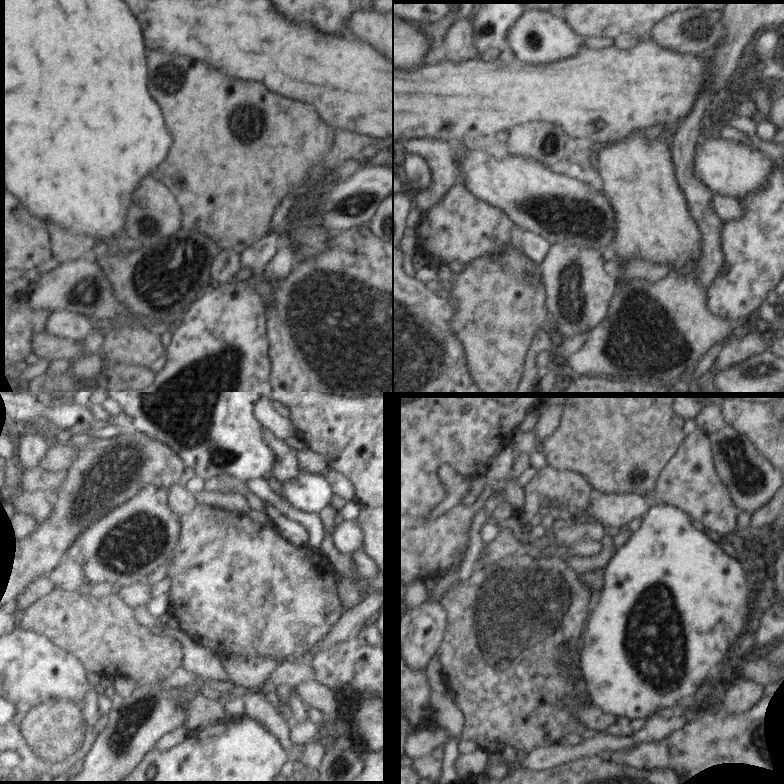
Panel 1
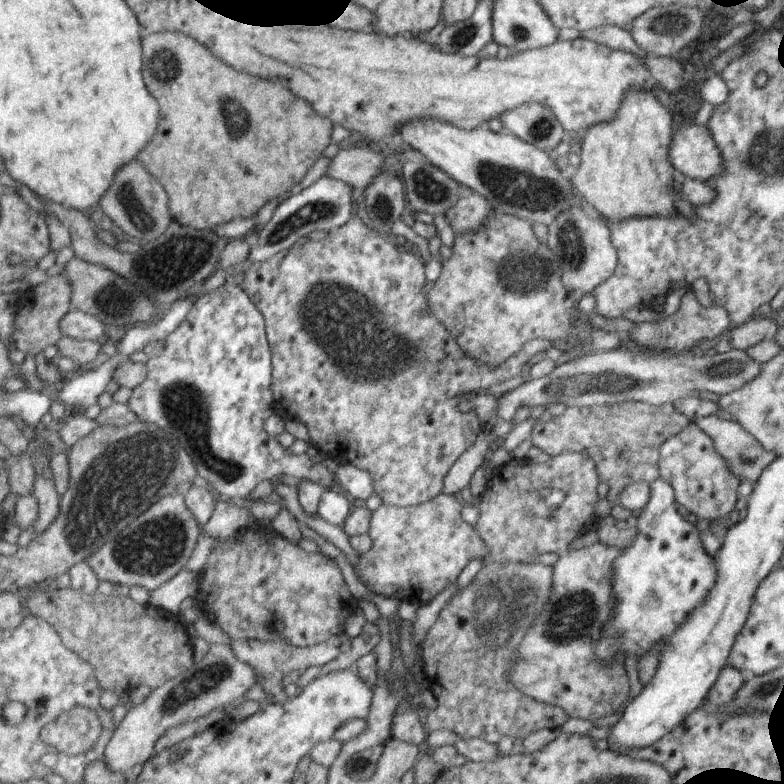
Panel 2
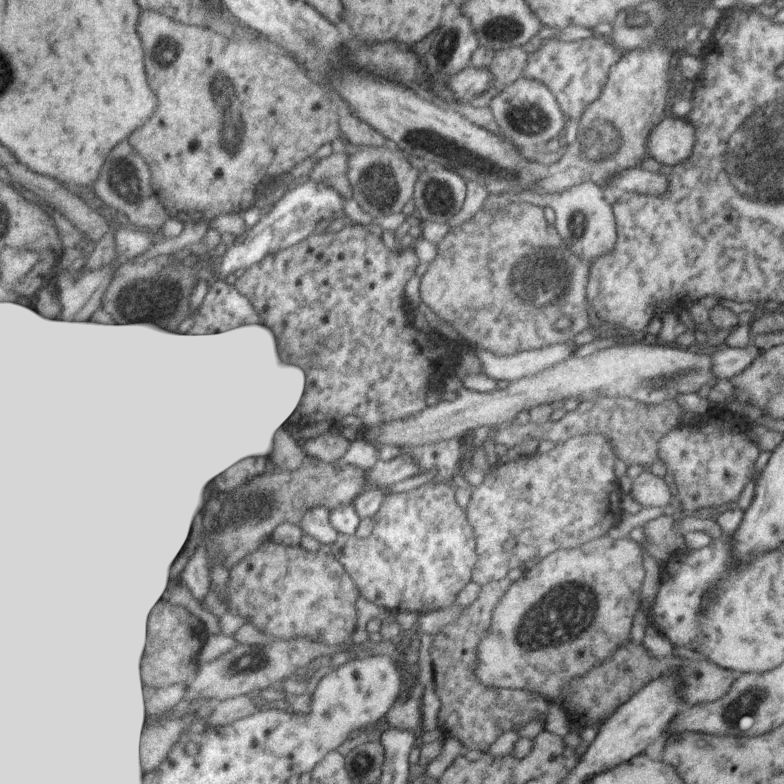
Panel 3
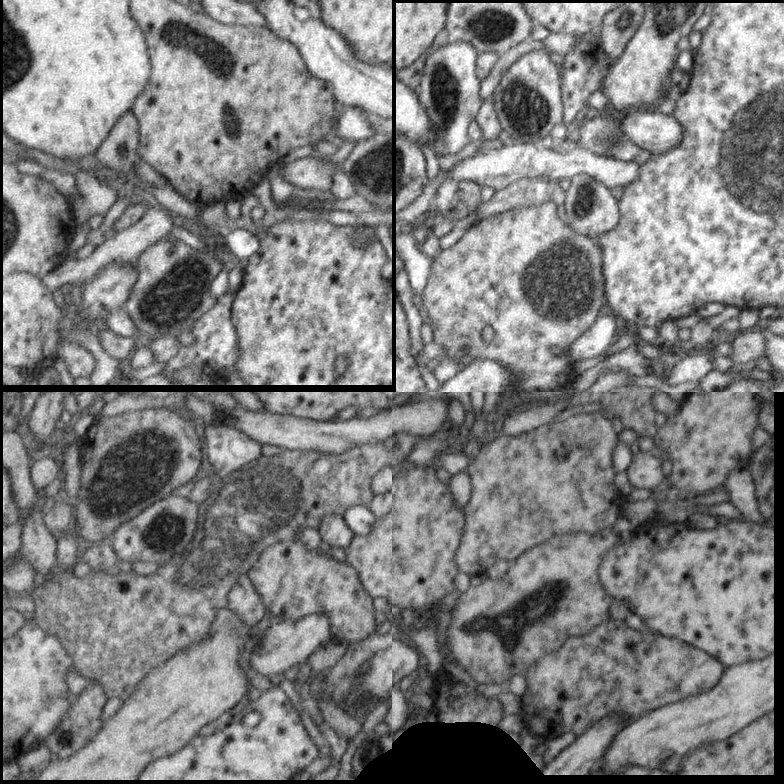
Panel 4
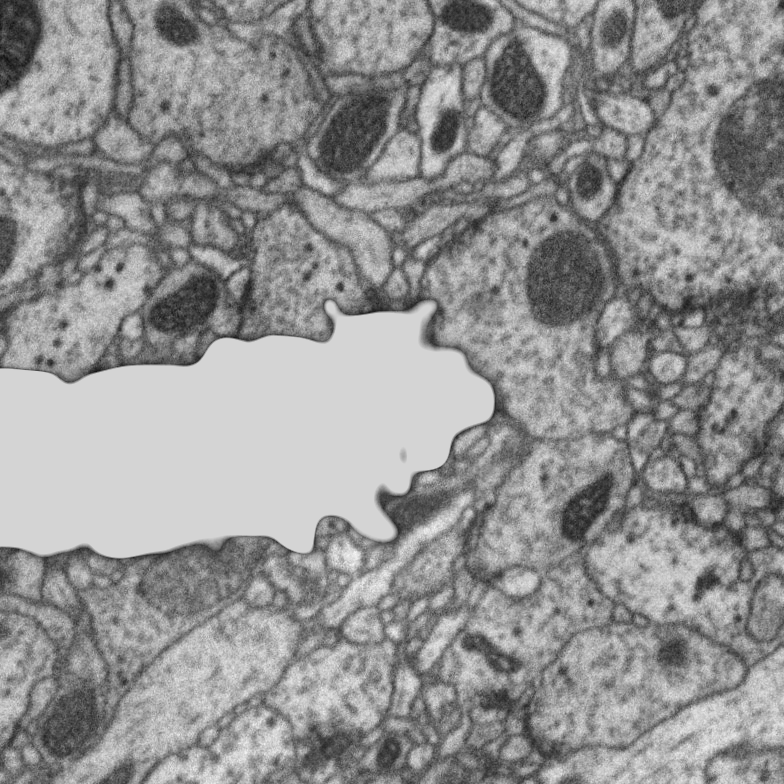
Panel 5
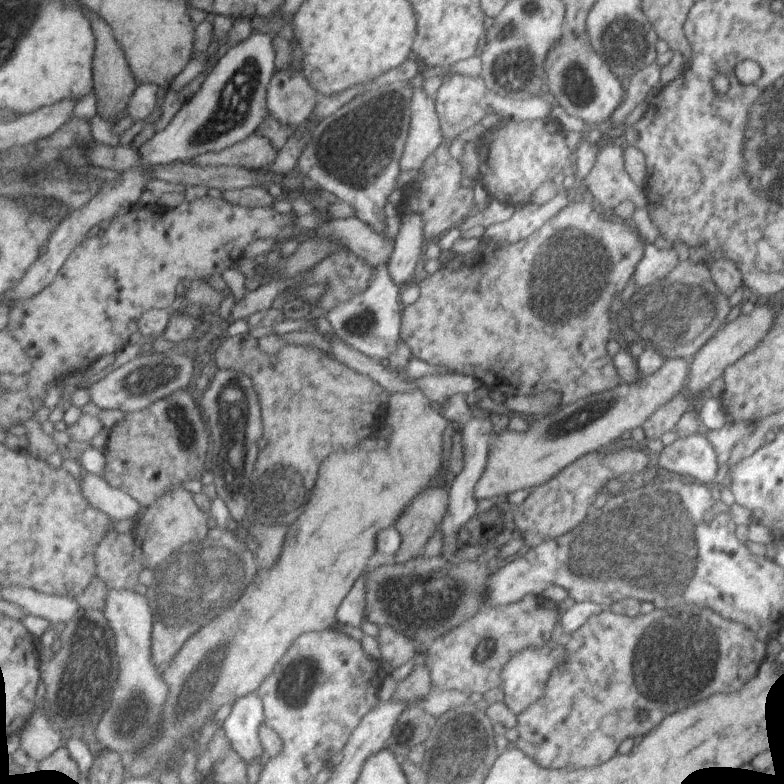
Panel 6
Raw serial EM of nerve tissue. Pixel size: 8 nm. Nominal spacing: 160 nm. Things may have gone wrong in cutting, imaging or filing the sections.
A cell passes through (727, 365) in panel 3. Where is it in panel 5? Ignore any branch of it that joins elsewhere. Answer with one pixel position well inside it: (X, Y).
(665, 368)

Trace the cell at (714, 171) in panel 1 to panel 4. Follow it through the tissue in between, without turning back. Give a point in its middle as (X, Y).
(649, 131)

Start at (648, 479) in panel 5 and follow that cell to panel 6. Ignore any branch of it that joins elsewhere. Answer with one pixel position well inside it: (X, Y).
(692, 455)

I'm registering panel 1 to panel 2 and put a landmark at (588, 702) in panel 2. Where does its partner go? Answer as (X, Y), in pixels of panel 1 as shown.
(597, 708)

